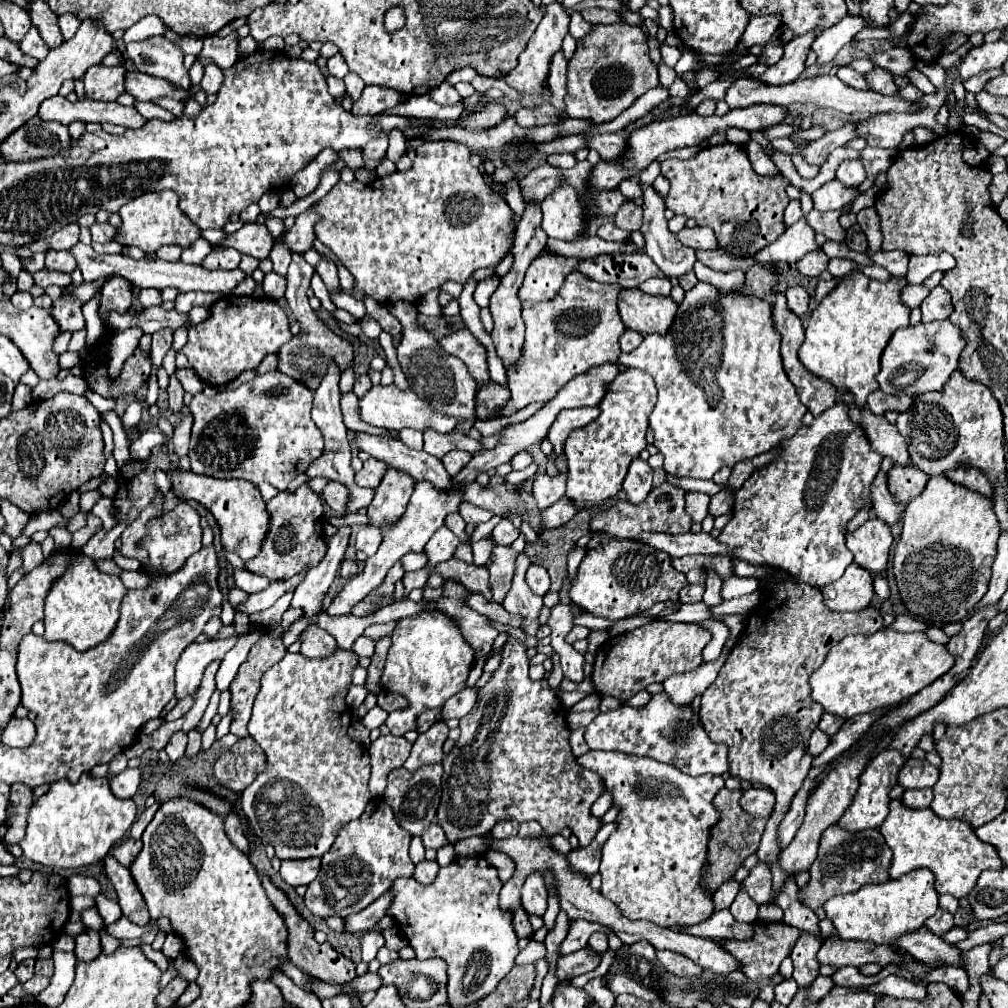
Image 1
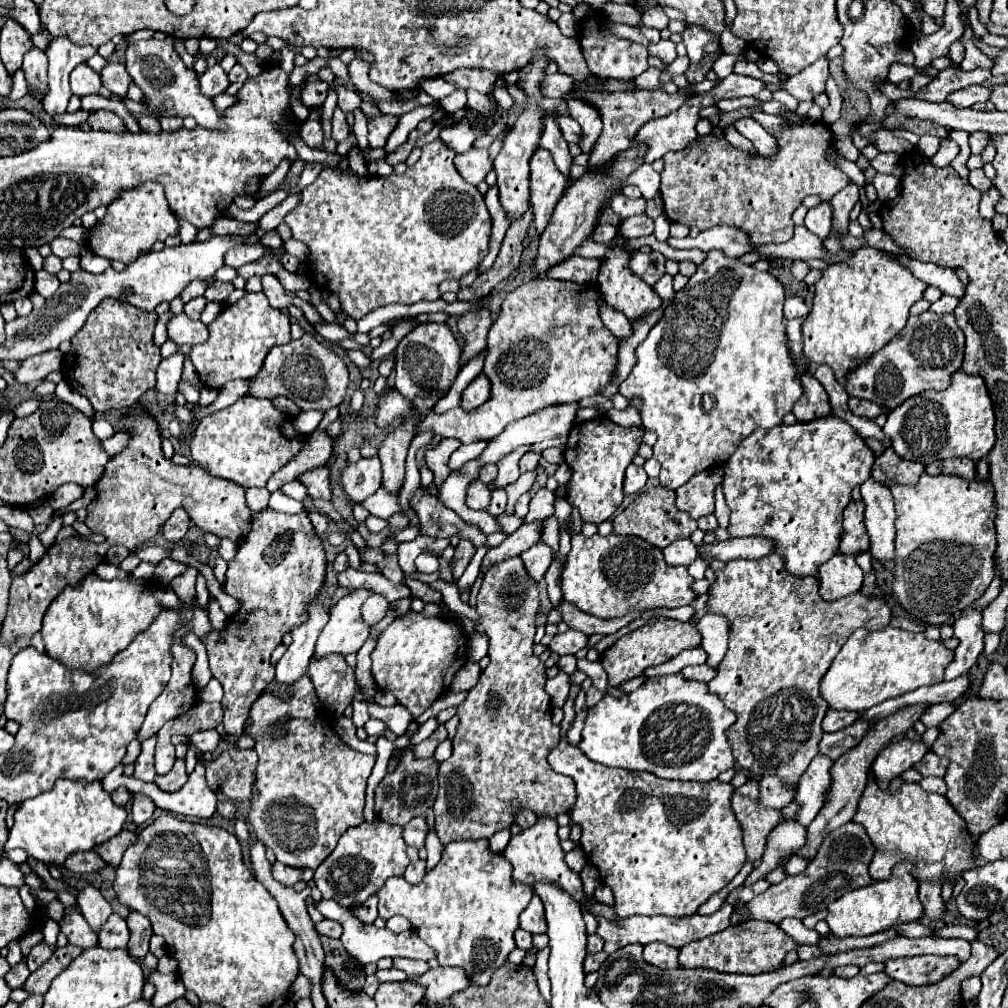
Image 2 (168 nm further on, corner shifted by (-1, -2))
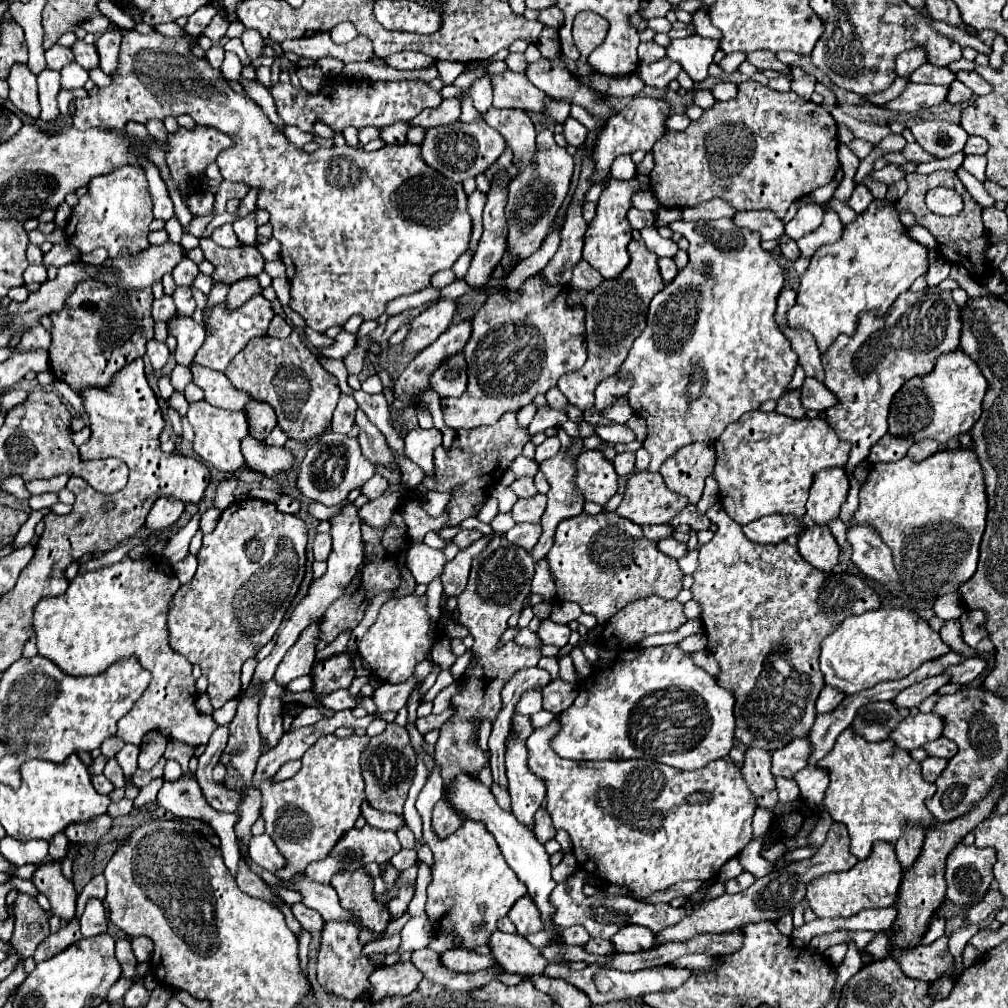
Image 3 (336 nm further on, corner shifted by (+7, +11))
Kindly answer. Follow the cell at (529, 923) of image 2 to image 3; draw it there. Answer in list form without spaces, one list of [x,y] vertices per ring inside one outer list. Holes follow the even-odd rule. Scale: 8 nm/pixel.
[[[522,896],[522,900],[518,900],[518,904],[514,904],[514,908],[508,912],[508,918],[514,922],[520,936],[542,930],[540,912],[530,896]]]

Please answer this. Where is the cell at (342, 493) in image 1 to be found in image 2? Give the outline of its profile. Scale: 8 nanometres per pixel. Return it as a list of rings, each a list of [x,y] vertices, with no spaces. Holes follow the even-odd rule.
[[[316,467],[298,477],[298,481],[308,489],[308,497],[312,499],[324,499],[330,501],[330,479],[328,479],[328,469],[326,467]]]

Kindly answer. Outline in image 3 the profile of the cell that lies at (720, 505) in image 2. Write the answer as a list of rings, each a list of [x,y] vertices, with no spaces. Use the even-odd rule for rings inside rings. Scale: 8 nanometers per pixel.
[[[720,502],[712,504],[706,516],[710,522],[718,524],[718,532],[698,550],[698,568],[692,574],[694,584],[690,592],[702,606],[708,648],[720,666],[720,674],[714,678],[722,688],[734,692],[736,740],[746,748],[762,748],[772,752],[788,746],[796,738],[804,738],[810,724],[814,724],[816,698],[824,688],[824,676],[818,668],[820,642],[852,612],[862,614],[866,610],[880,608],[880,596],[864,578],[856,574],[834,574],[812,568],[812,564],[806,564],[794,544],[778,542],[762,546],[750,542],[744,536],[742,526],[724,512]]]

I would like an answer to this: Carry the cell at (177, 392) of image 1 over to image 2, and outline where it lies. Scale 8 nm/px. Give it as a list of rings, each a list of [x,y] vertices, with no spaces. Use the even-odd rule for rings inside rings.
[[[180,351],[160,361],[160,365],[158,365],[158,383],[156,383],[156,389],[160,393],[176,395],[178,381],[182,379],[182,363],[184,363],[184,353],[180,353]]]

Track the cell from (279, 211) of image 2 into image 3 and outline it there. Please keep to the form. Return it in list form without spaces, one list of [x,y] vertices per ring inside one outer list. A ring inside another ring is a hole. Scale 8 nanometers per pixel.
[[[256,210],[250,212],[248,216],[236,220],[232,226],[234,226],[234,232],[236,232],[238,240],[242,240],[244,246],[254,246],[254,242],[256,242],[256,228],[258,228],[256,226]]]

